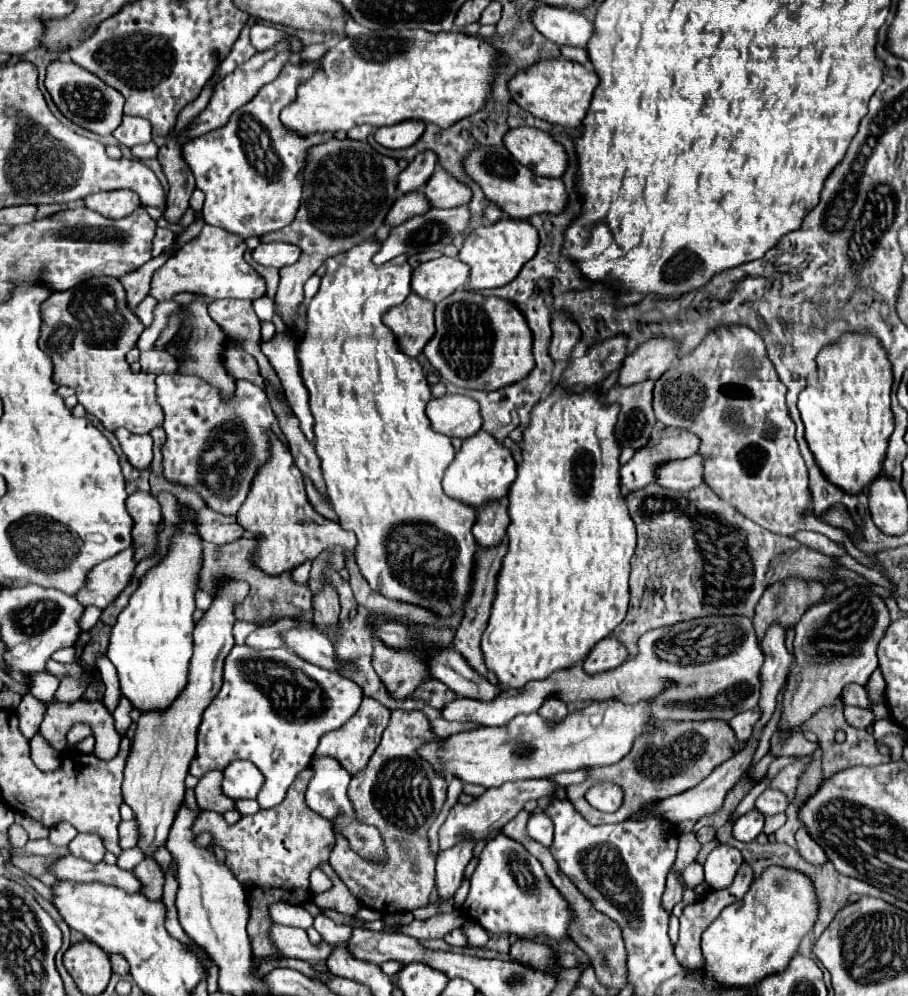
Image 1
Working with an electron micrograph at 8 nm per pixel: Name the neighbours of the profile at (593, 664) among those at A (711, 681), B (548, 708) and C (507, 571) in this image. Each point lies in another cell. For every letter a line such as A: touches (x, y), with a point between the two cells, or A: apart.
A: touches (602, 671)
B: apart
C: touches (594, 646)

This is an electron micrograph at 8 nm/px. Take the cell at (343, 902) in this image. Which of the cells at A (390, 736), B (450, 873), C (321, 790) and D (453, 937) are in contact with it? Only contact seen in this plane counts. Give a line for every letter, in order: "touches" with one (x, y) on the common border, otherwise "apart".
A: touches (344, 883)
B: apart
C: apart
D: apart

